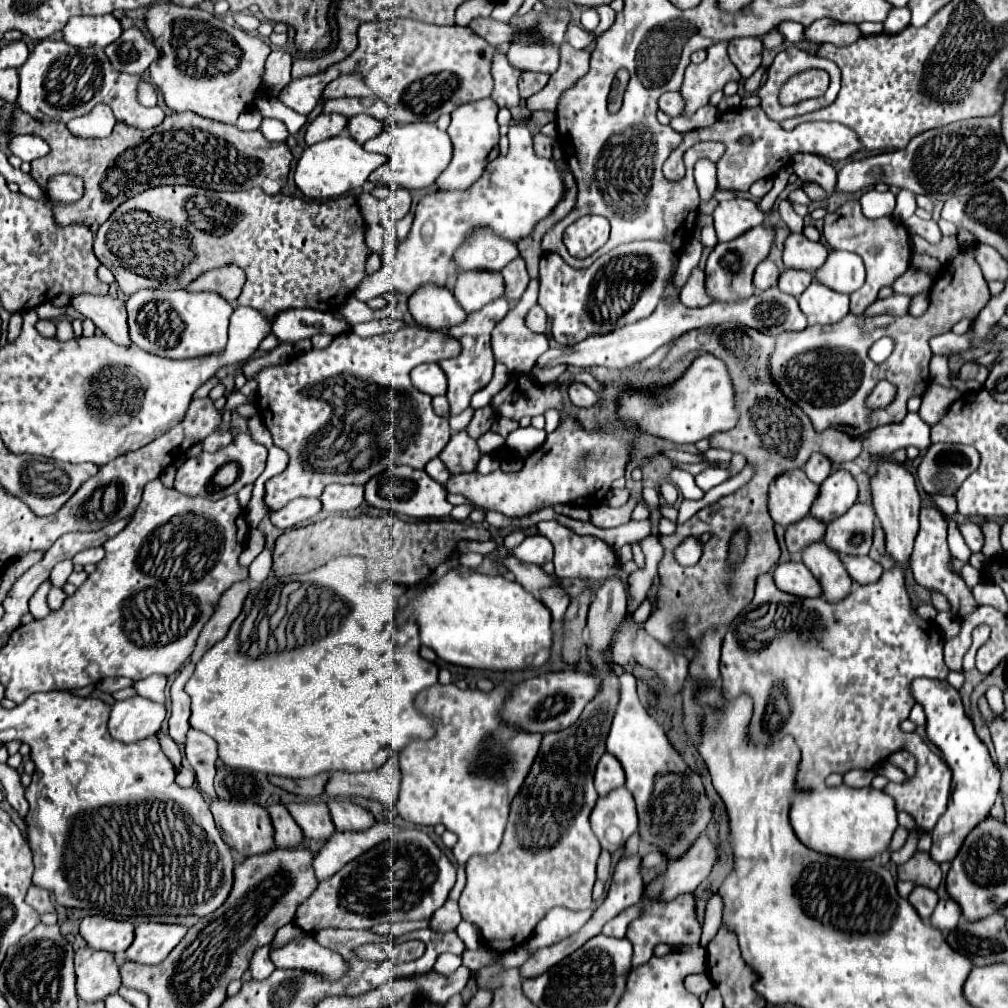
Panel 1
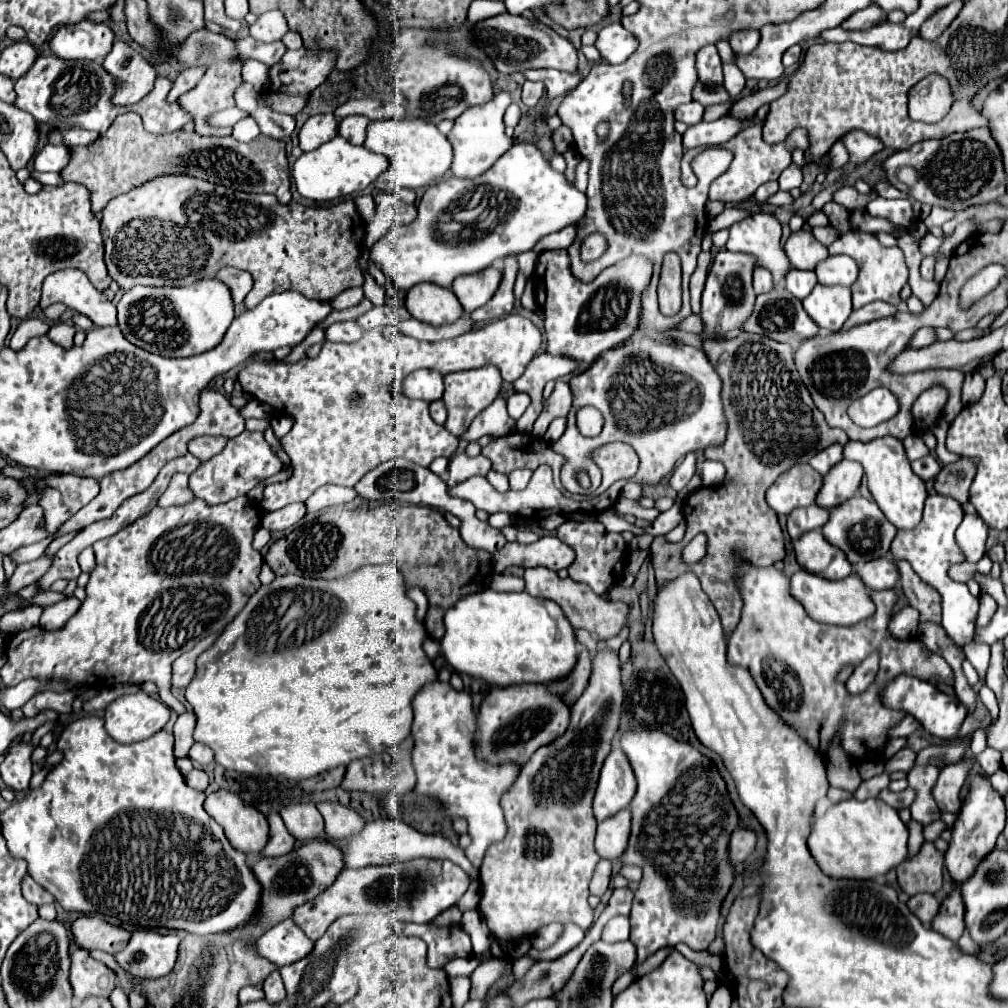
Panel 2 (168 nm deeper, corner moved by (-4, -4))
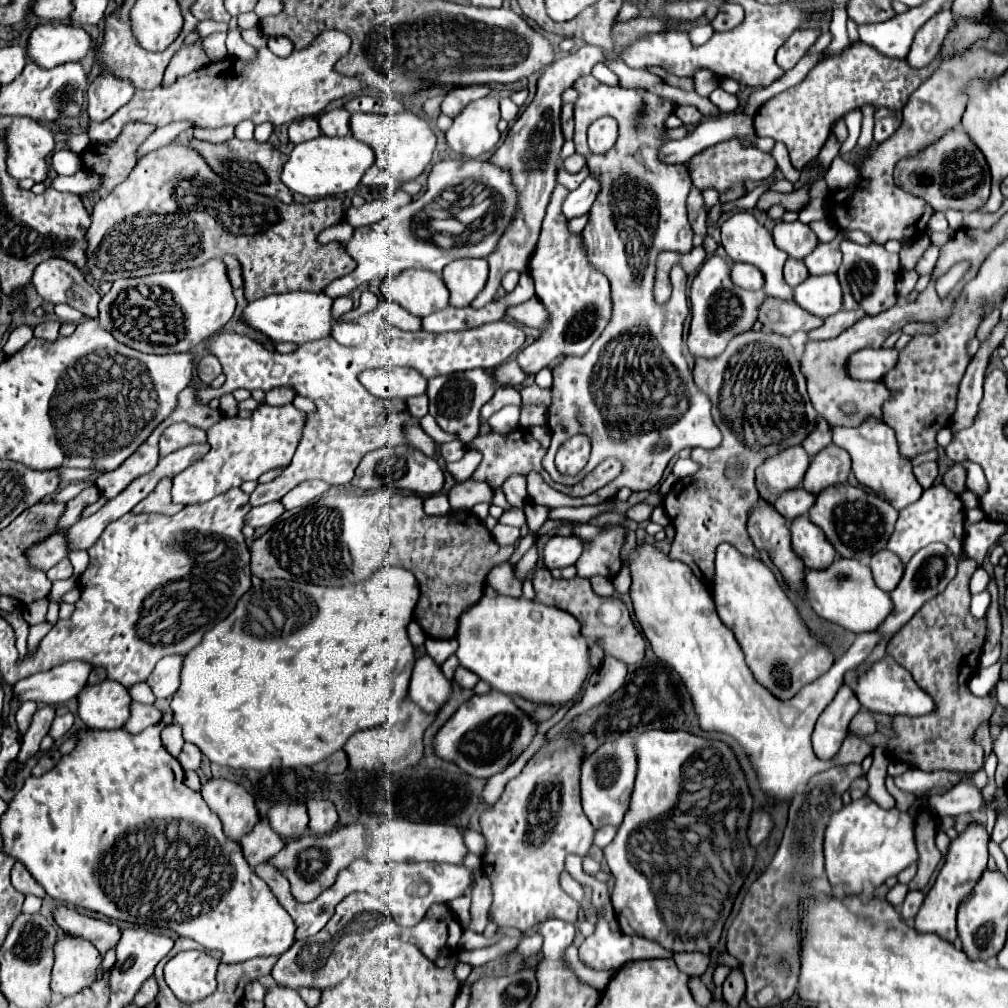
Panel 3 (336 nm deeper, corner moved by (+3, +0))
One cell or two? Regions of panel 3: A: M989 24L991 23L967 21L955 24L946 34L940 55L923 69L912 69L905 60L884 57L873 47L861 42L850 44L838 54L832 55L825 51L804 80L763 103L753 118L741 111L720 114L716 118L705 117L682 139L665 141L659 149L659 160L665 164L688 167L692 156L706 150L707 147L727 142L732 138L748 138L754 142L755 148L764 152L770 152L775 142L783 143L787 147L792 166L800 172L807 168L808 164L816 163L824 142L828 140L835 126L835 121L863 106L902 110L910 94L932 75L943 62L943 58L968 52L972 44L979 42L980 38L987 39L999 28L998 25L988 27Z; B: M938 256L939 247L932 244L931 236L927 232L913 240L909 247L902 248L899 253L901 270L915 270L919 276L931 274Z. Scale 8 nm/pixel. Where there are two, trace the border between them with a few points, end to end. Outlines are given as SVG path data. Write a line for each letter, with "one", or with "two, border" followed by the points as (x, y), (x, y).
A: two, border (753, 118), (754, 131), (762, 137), (770, 137), (775, 141)
B: two, border (932, 245), (915, 263), (915, 269)

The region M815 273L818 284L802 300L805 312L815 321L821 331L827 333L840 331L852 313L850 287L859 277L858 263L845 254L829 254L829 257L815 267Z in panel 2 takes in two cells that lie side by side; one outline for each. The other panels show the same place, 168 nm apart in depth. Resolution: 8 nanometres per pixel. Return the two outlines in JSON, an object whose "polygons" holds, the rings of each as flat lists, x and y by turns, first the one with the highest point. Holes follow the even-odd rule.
{"polygons":[[[829,254,829,257,815,267,815,273,818,284,850,288,859,277,859,266,848,255]],[[817,284,802,300,802,305,821,331,837,332,852,313,852,291,840,285]]]}

